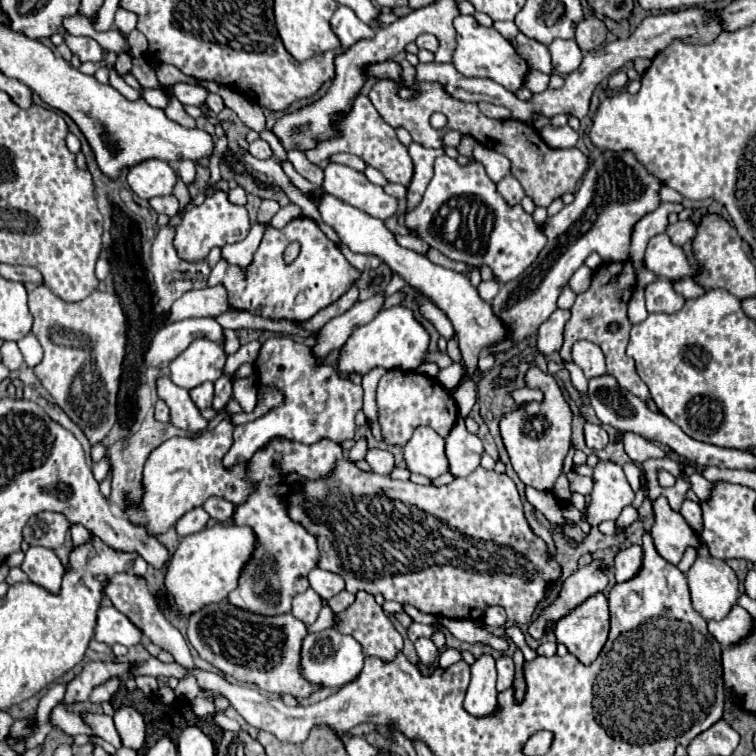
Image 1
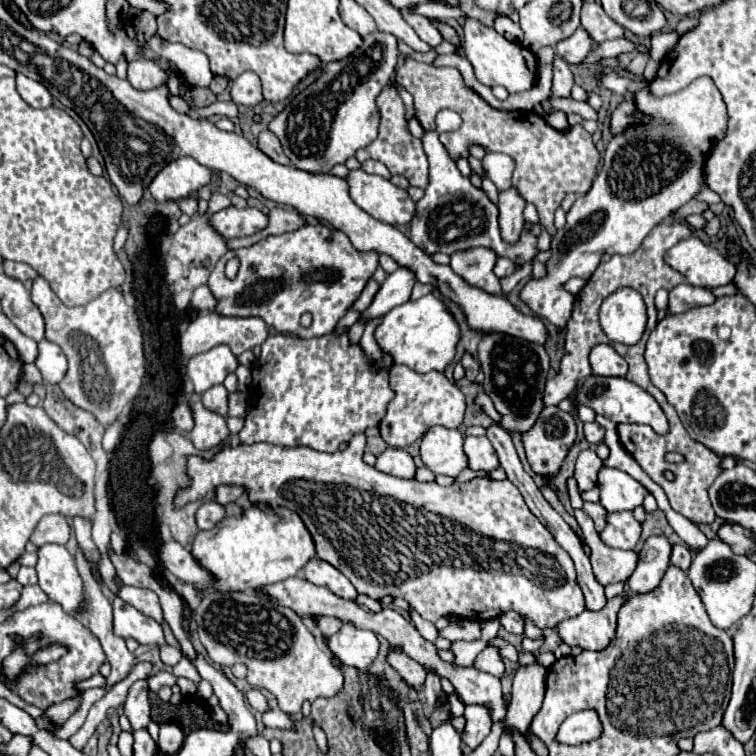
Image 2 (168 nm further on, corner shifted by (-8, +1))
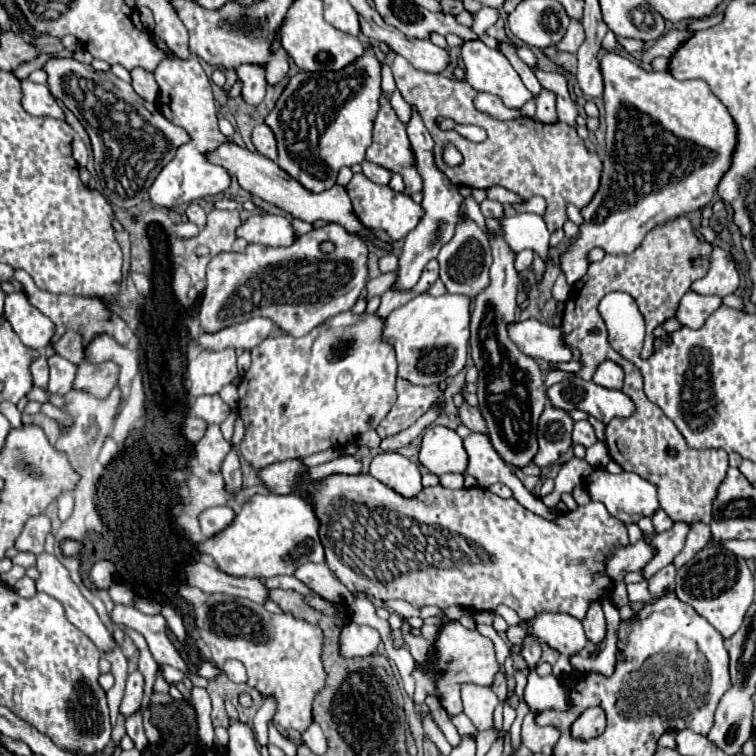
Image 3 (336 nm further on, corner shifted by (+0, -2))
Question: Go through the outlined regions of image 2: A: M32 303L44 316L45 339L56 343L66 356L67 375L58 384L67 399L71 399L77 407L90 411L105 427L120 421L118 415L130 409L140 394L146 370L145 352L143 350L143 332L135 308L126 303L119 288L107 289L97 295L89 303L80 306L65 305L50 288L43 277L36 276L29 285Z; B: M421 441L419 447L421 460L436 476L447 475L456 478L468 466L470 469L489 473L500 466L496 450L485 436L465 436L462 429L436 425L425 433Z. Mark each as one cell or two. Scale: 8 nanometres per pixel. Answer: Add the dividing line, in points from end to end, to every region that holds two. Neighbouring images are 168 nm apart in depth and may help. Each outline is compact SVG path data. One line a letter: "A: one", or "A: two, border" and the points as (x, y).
A: one
B: two, border (464, 435), (462, 448), (469, 465)

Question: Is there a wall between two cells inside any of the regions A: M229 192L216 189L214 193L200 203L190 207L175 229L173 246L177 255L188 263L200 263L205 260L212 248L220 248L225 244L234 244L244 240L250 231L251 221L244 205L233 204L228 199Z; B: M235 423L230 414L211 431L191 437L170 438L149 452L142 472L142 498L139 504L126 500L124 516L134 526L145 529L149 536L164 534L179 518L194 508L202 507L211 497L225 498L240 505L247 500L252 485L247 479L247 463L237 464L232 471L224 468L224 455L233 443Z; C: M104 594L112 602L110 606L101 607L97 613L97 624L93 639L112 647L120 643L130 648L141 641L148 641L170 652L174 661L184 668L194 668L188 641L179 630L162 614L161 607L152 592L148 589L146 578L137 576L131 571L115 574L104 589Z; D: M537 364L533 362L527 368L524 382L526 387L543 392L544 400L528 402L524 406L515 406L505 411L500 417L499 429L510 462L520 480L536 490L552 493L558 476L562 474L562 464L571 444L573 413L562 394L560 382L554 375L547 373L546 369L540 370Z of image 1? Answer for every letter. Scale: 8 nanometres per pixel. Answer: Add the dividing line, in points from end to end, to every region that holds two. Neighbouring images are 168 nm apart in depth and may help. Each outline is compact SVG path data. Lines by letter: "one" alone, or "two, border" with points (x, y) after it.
A: one
B: one
C: two, border (112, 605), (127, 617), (144, 639)
D: one

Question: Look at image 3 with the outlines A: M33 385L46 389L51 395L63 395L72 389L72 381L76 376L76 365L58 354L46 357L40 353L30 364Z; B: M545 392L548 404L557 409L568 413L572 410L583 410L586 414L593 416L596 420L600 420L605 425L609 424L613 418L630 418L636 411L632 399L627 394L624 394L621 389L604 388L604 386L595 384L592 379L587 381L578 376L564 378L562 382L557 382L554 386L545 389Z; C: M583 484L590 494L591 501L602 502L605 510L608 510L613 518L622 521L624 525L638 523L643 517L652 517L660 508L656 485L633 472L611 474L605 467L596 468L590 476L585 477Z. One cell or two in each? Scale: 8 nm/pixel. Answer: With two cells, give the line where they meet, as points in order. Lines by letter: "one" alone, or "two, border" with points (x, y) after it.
A: two, border (47, 358), (48, 378), (46, 389)
B: one
C: one

